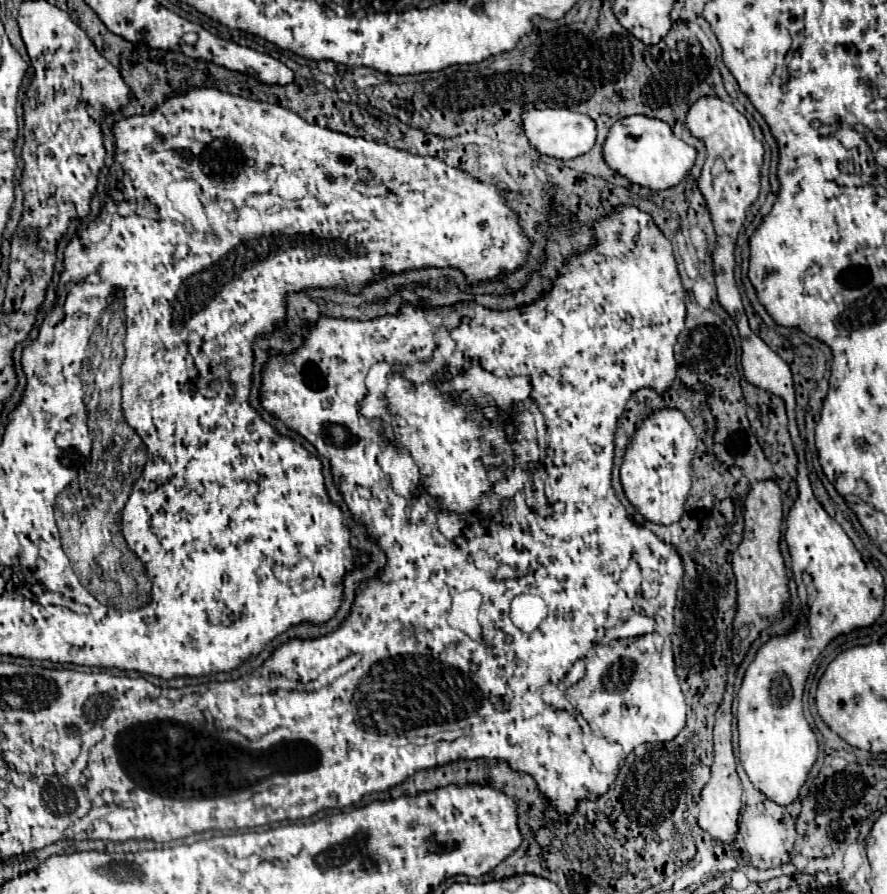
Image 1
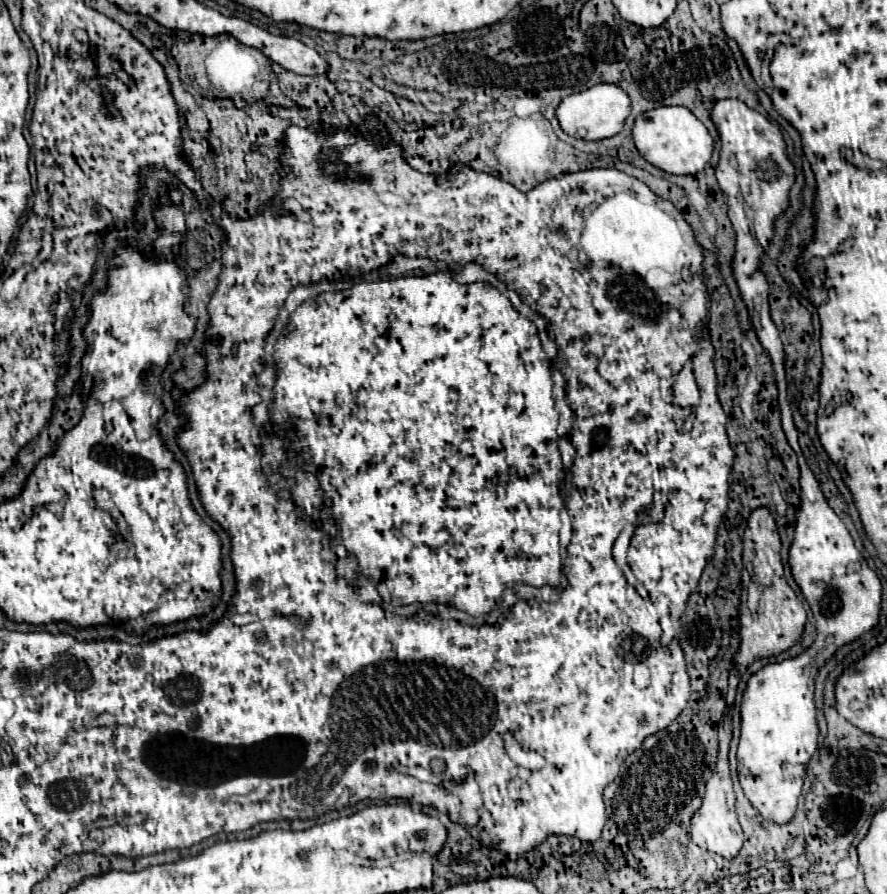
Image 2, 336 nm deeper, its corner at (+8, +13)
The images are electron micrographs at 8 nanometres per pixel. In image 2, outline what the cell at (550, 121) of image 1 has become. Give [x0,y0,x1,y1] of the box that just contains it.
[557,83,631,141]

